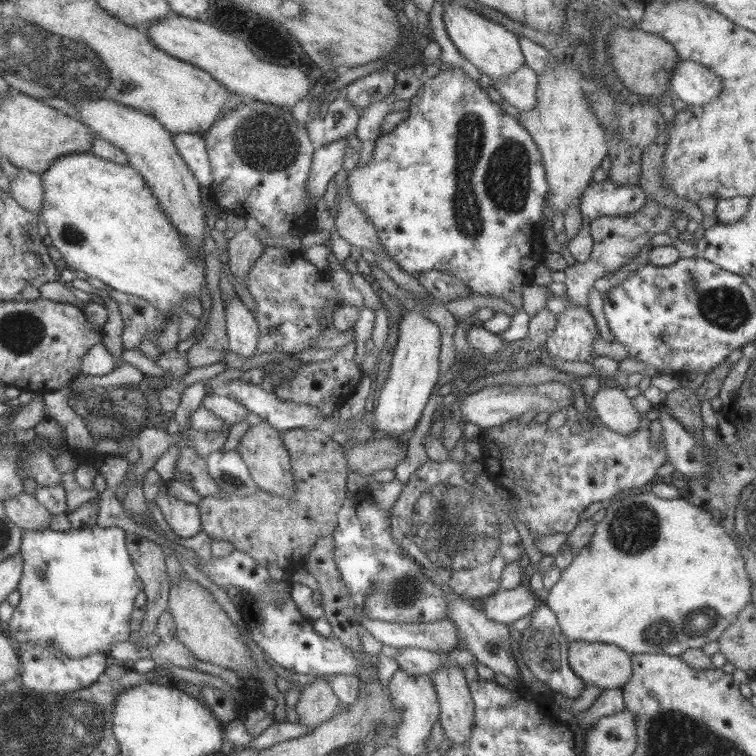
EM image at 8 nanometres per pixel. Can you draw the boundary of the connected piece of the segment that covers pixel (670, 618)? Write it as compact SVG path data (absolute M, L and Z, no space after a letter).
M639 490L622 493L607 502L601 521L595 523L595 528L588 546L575 552L573 560L567 568L560 571L557 582L548 590L547 598L543 601L556 616L561 632L569 639L585 642L599 642L615 645L629 654L668 654L677 656L687 649L699 649L703 644L716 640L727 625L731 624L737 613L750 601L750 580L745 570L745 560L741 558L735 542L725 534L725 530L713 522L711 514L691 506L689 502L675 498L667 500L653 496L651 492Z

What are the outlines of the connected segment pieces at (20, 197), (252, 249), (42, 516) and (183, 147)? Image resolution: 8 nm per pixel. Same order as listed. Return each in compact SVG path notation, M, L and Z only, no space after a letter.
M18 169L9 181L9 193L15 202L25 210L37 216L43 208L43 186L41 186L40 173L32 173L25 169Z
M243 229L234 233L232 238L227 240L226 250L228 251L228 266L231 275L235 277L236 281L244 284L246 273L264 250L263 244L258 237L250 234L247 229Z
M21 493L11 497L3 501L3 508L7 518L22 531L49 527L51 514L35 500L34 495Z
M177 133L172 138L179 156L193 173L199 186L209 187L212 174L202 133Z

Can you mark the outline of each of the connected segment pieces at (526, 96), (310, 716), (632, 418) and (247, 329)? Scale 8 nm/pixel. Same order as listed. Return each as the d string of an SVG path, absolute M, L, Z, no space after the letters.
M525 64L517 69L513 75L507 76L506 80L491 79L491 86L503 92L504 102L508 102L518 110L531 110L537 104L535 86L538 76Z
M315 679L299 689L294 710L297 714L297 723L313 729L327 722L341 706L340 700L331 690L331 685L325 679Z
M602 382L593 396L592 409L601 422L601 426L623 434L631 435L645 425L640 414L633 408L624 388Z
M236 294L229 298L224 312L226 315L228 350L248 358L253 354L257 354L257 322Z

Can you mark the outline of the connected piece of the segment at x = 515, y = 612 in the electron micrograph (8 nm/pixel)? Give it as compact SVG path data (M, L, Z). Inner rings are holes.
M517 585L511 590L497 590L492 595L485 597L482 606L485 618L493 619L493 622L509 625L529 614L540 604L529 588Z

